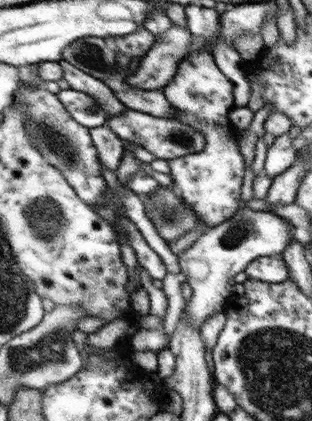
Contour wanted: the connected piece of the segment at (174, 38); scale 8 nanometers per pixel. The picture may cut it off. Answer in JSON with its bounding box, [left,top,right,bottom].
[125,24,192,90]

